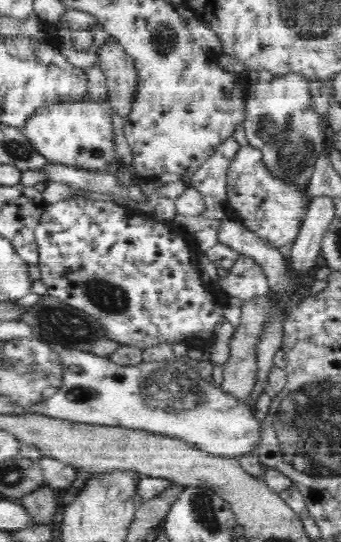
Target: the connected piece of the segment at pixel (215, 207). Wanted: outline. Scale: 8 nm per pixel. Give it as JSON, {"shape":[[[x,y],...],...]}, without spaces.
{"shape":[[[233,138],[228,144],[221,144],[206,164],[201,164],[194,171],[194,176],[189,180],[202,194],[206,206],[204,215],[210,220],[221,221],[228,218],[228,213],[225,212],[226,173],[229,160],[239,148],[240,145]]]}

